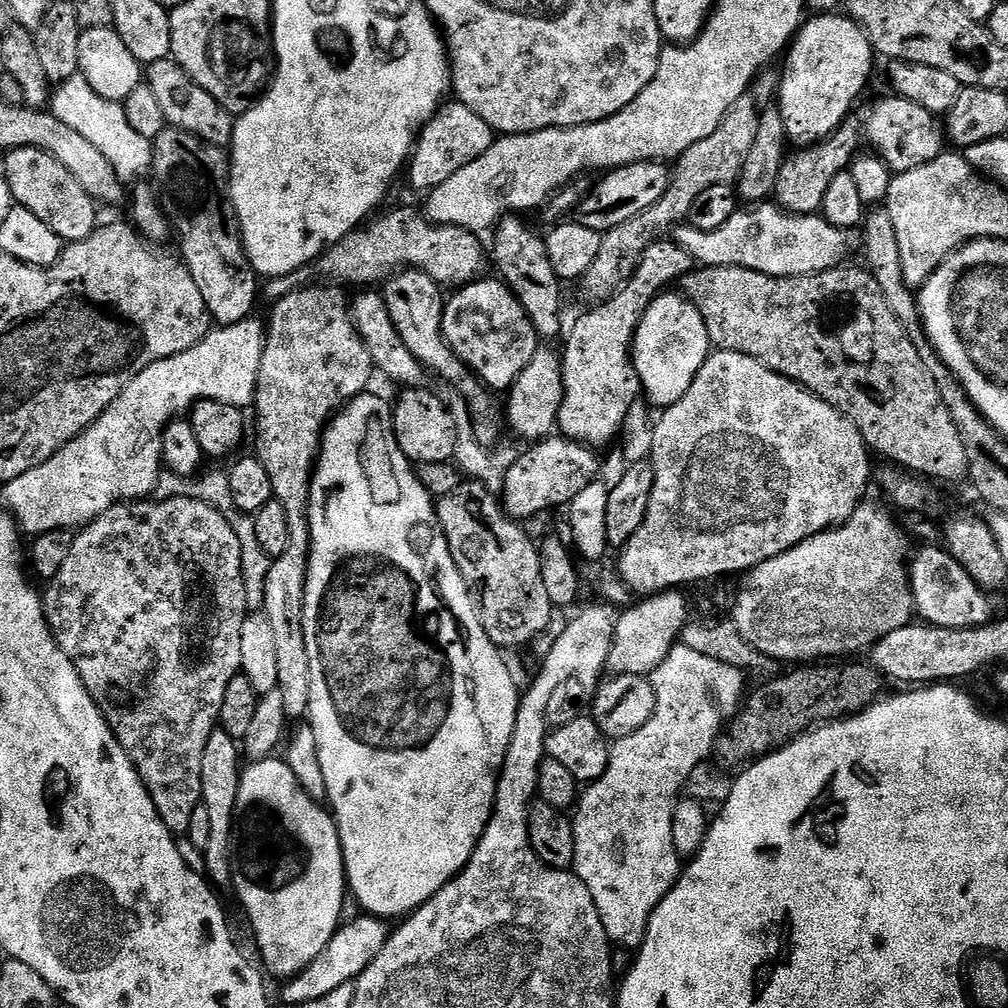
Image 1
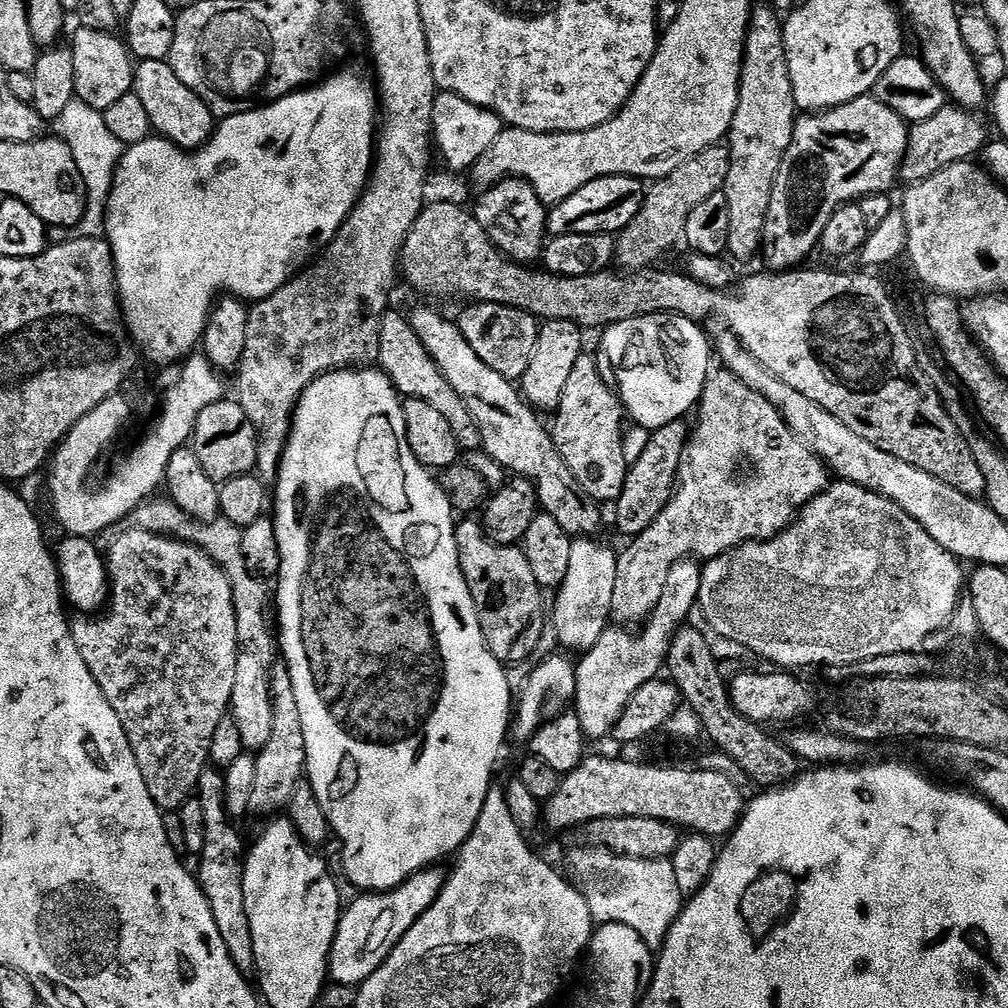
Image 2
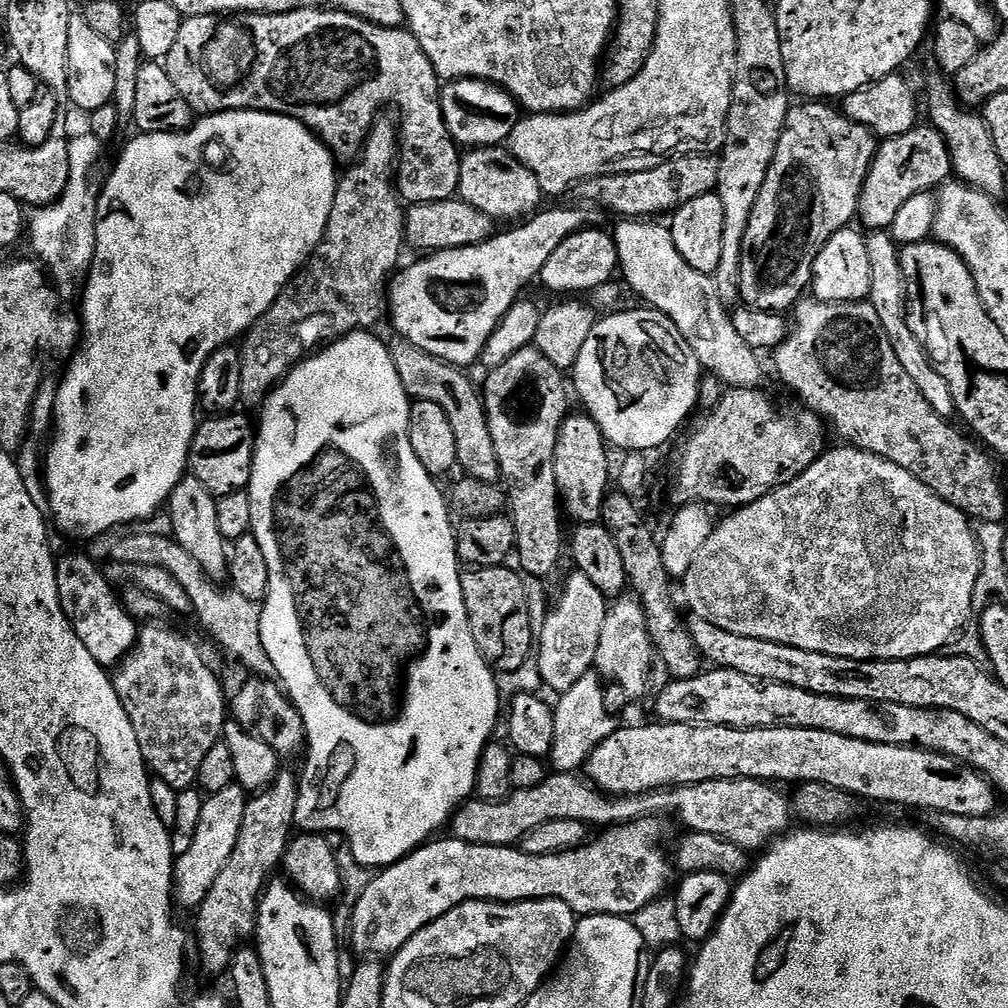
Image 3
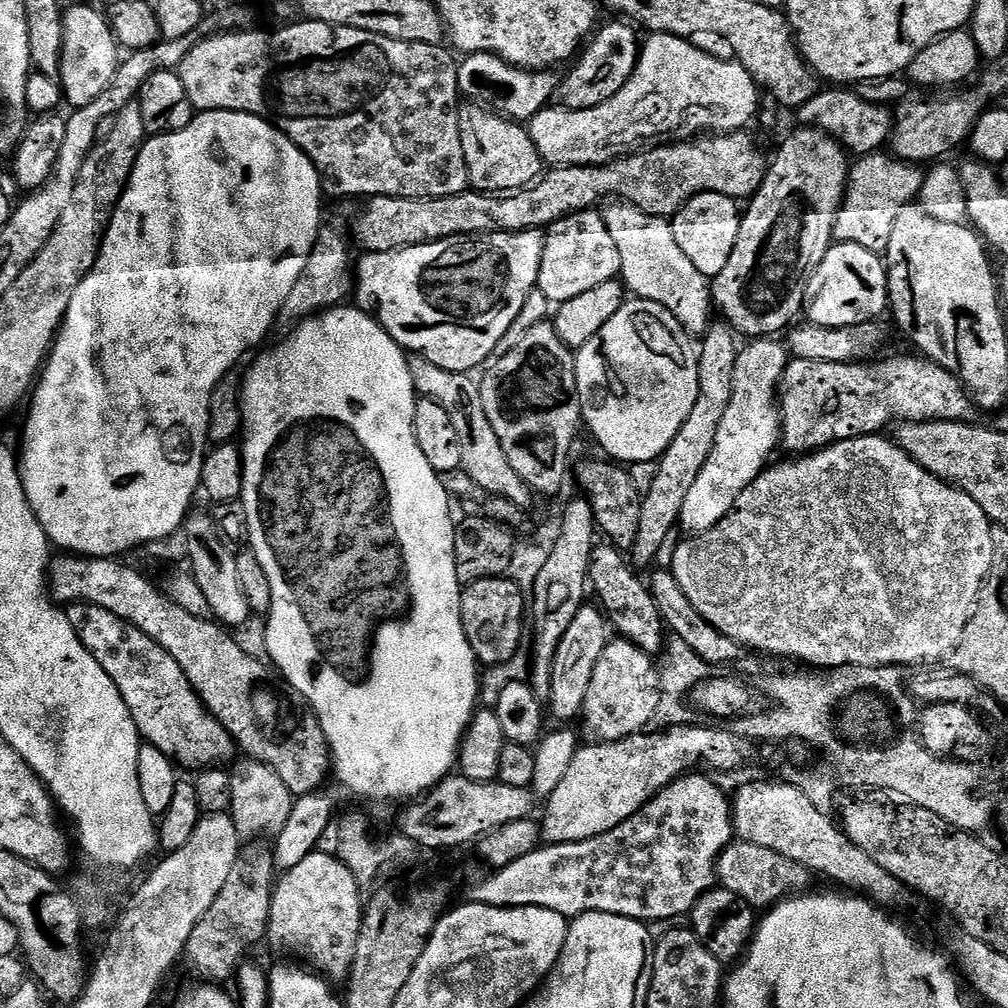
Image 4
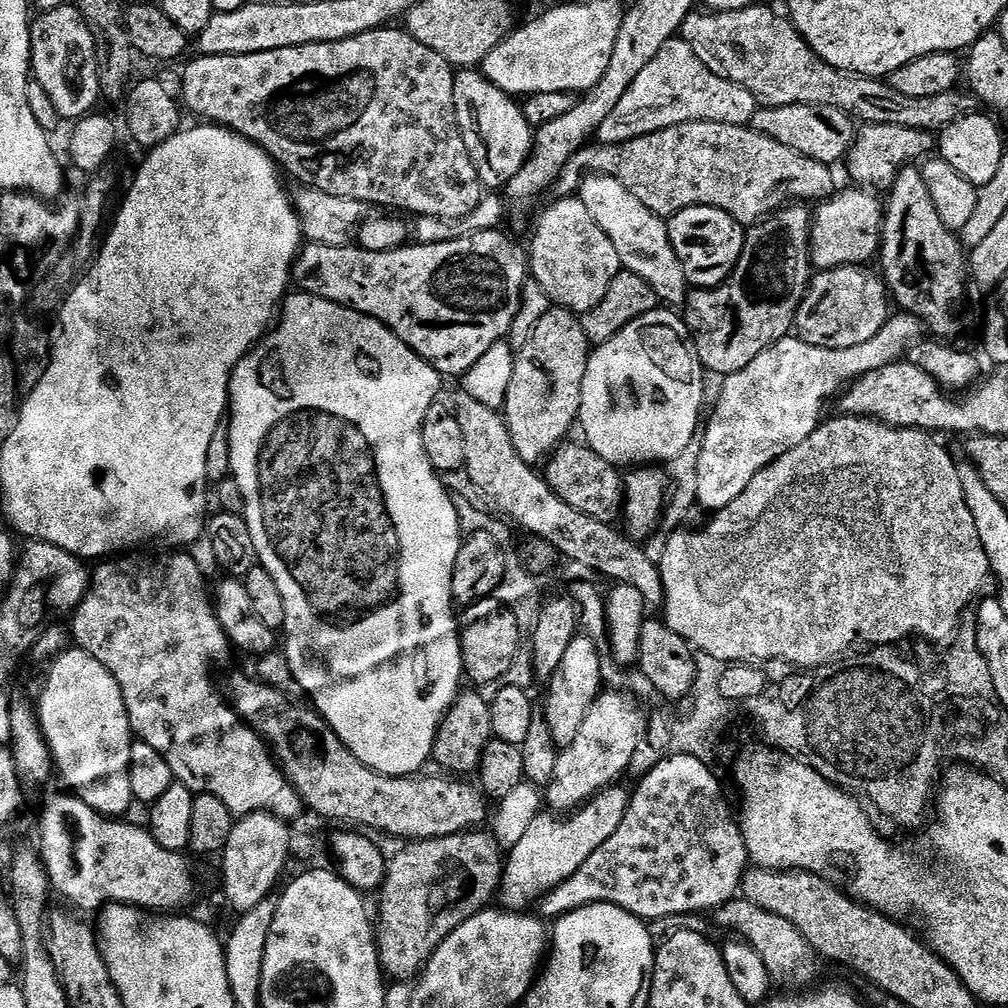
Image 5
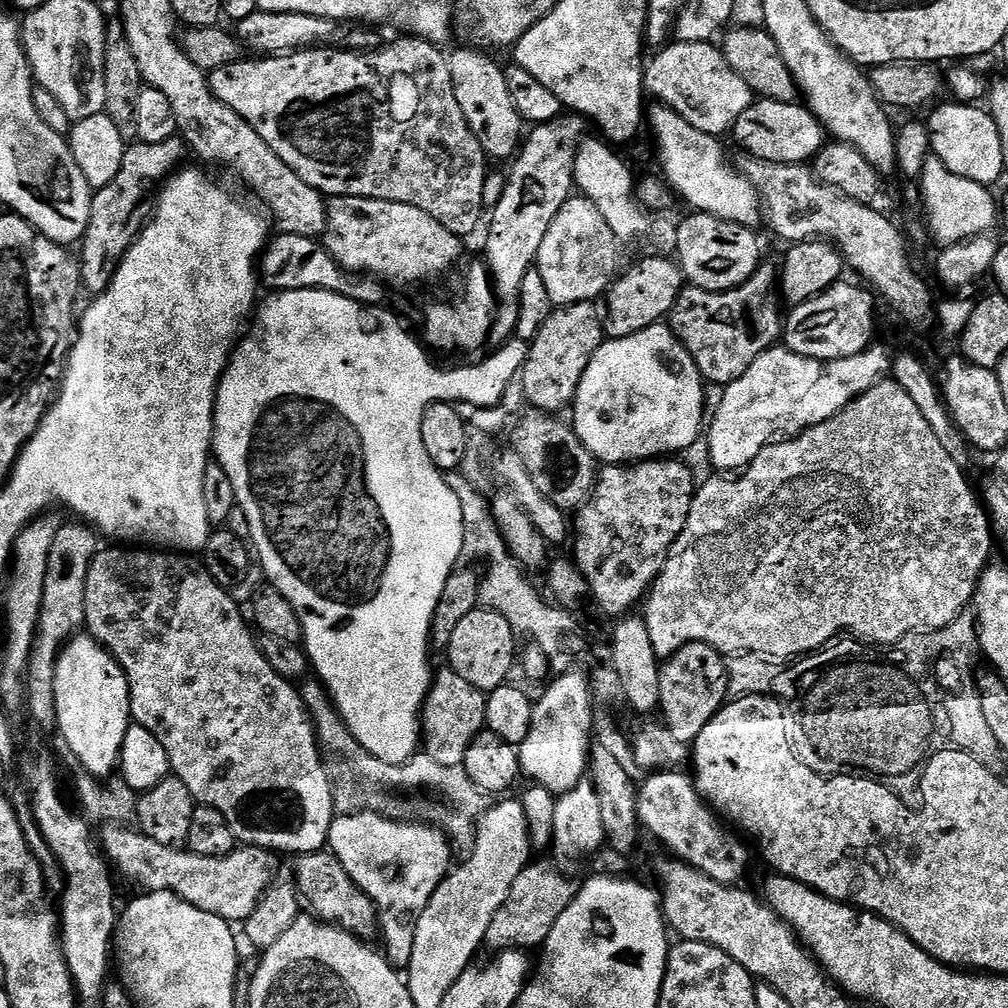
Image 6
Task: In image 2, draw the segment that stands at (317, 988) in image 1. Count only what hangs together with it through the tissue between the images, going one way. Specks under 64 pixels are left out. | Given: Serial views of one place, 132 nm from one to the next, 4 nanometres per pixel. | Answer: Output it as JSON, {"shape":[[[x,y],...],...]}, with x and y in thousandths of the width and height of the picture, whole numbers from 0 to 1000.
{"shape":[[[426,859],[415,864],[402,877],[396,877],[387,885],[354,888],[357,890],[346,901],[344,898],[340,902],[337,918],[325,947],[325,967],[330,973],[334,972],[334,974],[332,973],[334,977],[353,976],[352,978],[357,978],[368,973],[370,966],[381,957],[381,952],[395,938],[397,932],[407,924],[411,915],[415,915],[415,911],[419,911],[424,905],[424,901],[433,894],[435,887],[439,883],[442,869],[439,864],[437,866],[435,862],[436,860]]]}

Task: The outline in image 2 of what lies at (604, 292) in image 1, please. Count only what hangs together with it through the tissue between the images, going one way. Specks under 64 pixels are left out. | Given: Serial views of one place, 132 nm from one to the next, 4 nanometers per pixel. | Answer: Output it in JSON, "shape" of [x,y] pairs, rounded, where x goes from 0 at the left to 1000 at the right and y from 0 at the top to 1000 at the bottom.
{"shape":[[[711,145],[709,147],[701,147],[696,149],[690,155],[684,155],[672,162],[670,169],[657,178],[650,180],[640,189],[639,199],[633,208],[633,212],[614,231],[611,238],[611,251],[609,253],[610,261],[619,268],[634,268],[636,266],[645,266],[652,261],[654,254],[659,254],[671,241],[679,238],[679,225],[681,224],[681,216],[685,216],[685,208],[688,208],[688,204],[692,204],[692,200],[700,200],[700,196],[704,196],[704,192],[715,189],[718,185],[718,178],[722,175],[722,164],[724,156],[721,146]]]}

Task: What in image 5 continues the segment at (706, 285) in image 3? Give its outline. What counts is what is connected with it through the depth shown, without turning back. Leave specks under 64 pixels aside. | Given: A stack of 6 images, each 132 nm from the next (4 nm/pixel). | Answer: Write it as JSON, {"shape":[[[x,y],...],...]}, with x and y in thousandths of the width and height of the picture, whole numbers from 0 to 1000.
{"shape":[[[580,175],[575,183],[573,197],[581,208],[585,208],[589,220],[601,228],[605,240],[609,240],[618,269],[633,272],[633,276],[640,278],[649,288],[652,299],[663,304],[680,301],[685,283],[673,252],[669,252],[660,215],[637,204],[637,200],[633,200],[633,196],[629,196],[629,192],[613,181],[613,177],[604,175]]]}

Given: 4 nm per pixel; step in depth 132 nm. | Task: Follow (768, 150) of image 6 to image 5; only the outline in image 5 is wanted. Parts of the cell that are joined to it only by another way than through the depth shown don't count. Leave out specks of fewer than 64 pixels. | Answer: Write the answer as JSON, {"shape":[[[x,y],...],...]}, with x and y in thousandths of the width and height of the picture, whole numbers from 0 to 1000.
{"shape":[[[785,103],[771,107],[751,106],[745,126],[751,127],[760,137],[768,137],[768,141],[776,141],[784,145],[784,149],[792,149],[792,153],[800,153],[800,157],[808,157],[822,165],[836,160],[849,139],[850,120],[835,109],[827,109],[827,105],[808,105],[807,103]]]}

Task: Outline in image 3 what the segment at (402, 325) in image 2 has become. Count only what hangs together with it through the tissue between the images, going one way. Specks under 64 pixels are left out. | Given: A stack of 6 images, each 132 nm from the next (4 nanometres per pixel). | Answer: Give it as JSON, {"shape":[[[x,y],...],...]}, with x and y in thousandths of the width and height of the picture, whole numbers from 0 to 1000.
{"shape":[[[397,335],[394,341],[388,342],[389,358],[395,367],[395,375],[399,375],[399,383],[405,388],[406,394],[413,397],[426,397],[435,399],[438,407],[446,415],[446,423],[450,423],[450,435],[454,435],[454,460],[465,472],[474,474],[478,478],[493,479],[498,469],[494,450],[490,446],[490,435],[486,435],[484,422],[484,408],[480,405],[480,394],[477,386],[468,382],[463,368],[457,367],[453,362],[443,361],[436,357],[423,347]]]}

